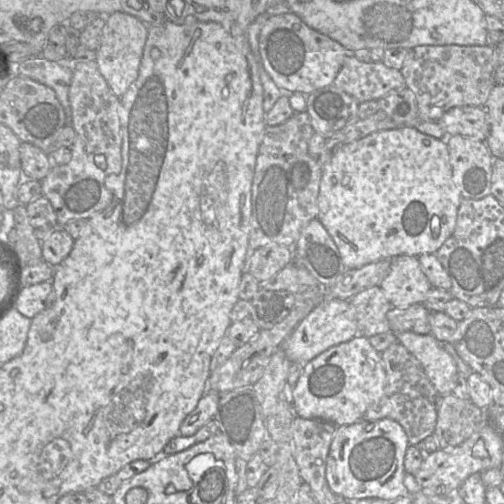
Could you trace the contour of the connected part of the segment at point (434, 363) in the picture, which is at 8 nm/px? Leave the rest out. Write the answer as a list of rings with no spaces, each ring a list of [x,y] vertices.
[[[395,333],[398,341],[421,363],[441,396],[452,394],[458,383],[458,369],[452,356],[431,333]]]

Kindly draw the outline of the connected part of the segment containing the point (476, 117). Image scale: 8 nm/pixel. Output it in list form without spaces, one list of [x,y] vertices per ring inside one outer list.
[[[458,106],[446,111],[437,123],[446,134],[463,135],[485,141],[489,135],[489,119],[482,106]]]

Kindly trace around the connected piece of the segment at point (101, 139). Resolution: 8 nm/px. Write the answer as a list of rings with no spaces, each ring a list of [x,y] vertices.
[[[96,61],[75,64],[68,96],[71,106],[71,126],[76,133],[74,144],[70,148],[72,157],[67,164],[52,167],[48,175],[40,181],[43,196],[51,202],[57,215],[59,227],[63,227],[73,220],[89,219],[108,207],[113,196],[112,192],[105,186],[105,180],[107,176],[119,174],[122,169],[120,98],[111,91],[100,73]]]

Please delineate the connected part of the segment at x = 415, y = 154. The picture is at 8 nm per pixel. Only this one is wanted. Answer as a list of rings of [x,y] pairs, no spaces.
[[[414,127],[375,131],[342,146],[322,167],[317,218],[335,242],[346,268],[400,254],[435,253],[456,226],[462,196],[453,181],[446,142]]]

